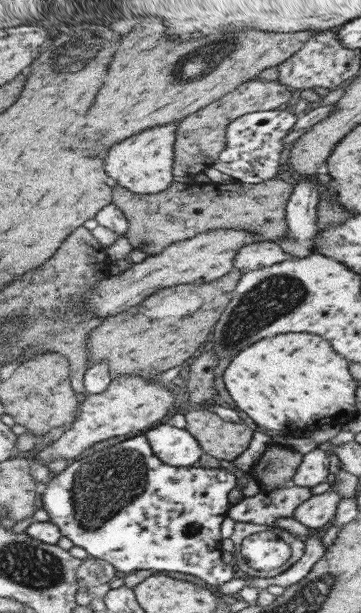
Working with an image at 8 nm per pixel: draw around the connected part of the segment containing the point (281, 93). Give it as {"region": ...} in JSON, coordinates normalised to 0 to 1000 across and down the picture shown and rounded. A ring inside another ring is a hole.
{"region":[[[762,129],[756,132],[704,131],[676,134],[651,148],[598,163],[579,175],[532,186],[496,199],[488,227],[488,264],[482,282],[493,289],[537,289],[557,284],[607,261],[609,253],[626,245],[632,235],[632,207],[651,201],[668,189],[690,184],[770,179],[778,170],[801,166],[806,144],[789,135]]]}

